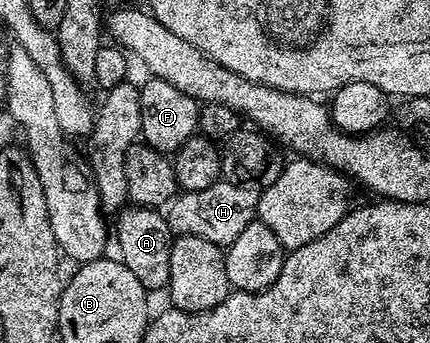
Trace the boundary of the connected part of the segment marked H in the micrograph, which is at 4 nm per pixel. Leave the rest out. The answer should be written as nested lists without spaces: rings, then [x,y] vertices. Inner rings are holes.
[[[223,180],[210,184],[210,188],[185,190],[177,193],[166,207],[168,226],[173,235],[202,236],[202,240],[210,240],[214,245],[226,248],[238,240],[242,228],[253,221],[259,199],[260,190],[257,187]]]

